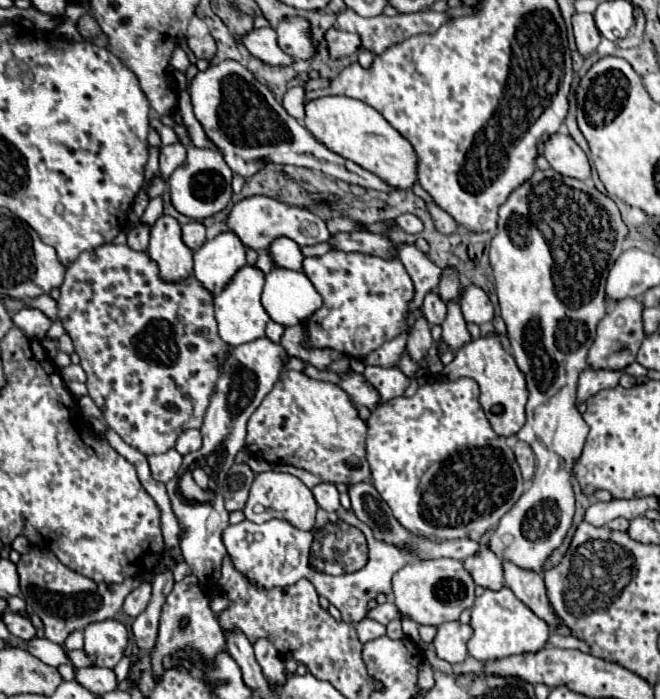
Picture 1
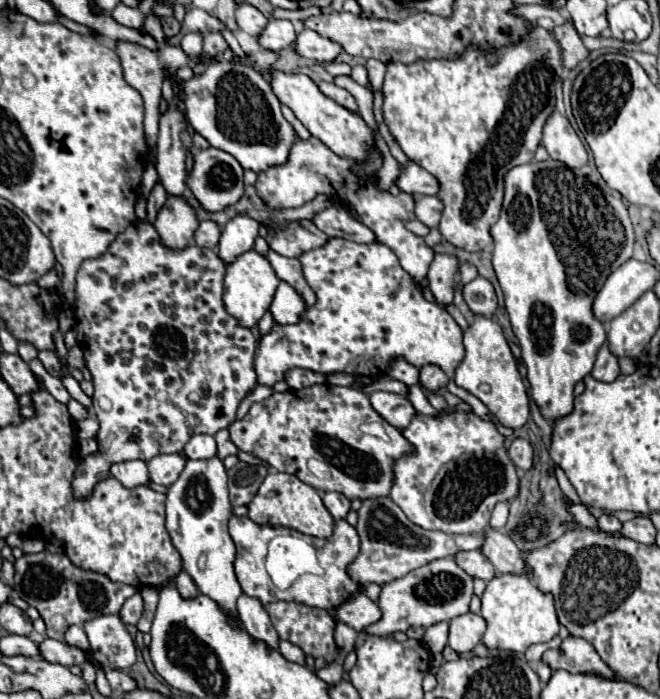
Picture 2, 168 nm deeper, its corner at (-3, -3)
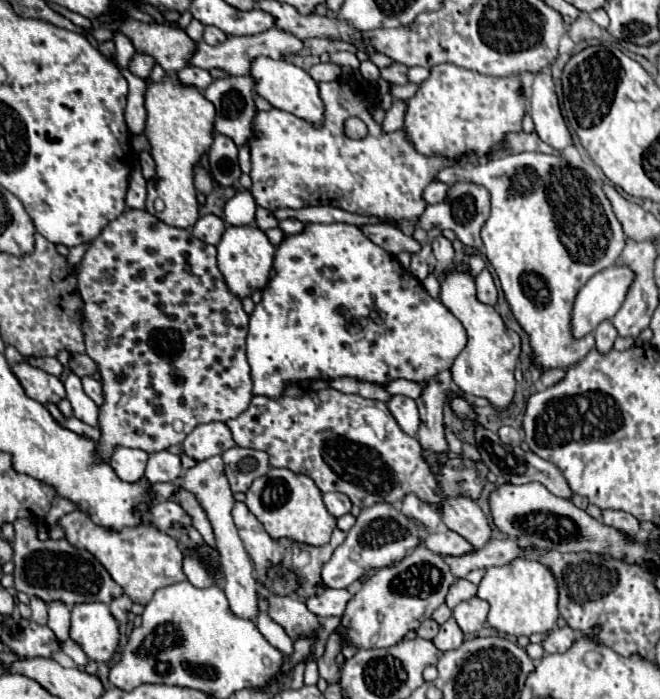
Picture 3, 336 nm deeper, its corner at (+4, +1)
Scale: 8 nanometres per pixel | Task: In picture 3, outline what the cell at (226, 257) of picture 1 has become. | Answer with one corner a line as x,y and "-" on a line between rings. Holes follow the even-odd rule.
243,190
237,192
227,204
225,204
225,214
223,220
227,226
249,226
255,220
255,200
251,192

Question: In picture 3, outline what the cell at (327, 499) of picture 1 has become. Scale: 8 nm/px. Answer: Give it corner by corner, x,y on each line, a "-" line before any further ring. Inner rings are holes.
327,492
327,494
323,494
323,502
325,502
329,514
335,516
335,518
339,518
339,516
343,516
343,514
347,514
351,510
349,498
345,494
339,494
339,492

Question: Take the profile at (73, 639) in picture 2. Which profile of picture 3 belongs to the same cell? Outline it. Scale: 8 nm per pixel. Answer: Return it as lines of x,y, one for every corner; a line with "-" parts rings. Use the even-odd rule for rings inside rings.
51,602
49,604
49,620
47,626
53,630
59,642
69,640
69,608
63,602

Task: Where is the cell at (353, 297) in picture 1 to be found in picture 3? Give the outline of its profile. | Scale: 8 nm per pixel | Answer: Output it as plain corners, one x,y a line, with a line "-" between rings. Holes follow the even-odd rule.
307,224
297,236
287,236
275,254
275,278
263,288
263,298
249,316
247,360
251,366
253,394
279,398
285,382
319,378
359,378
387,384
395,378
425,382
449,370
465,348
467,334
439,300
431,298
421,282
407,272
397,256
369,242
351,224

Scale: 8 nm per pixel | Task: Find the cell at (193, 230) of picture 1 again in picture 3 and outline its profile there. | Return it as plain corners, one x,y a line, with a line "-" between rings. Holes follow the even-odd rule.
201,216
191,232
195,238
201,238
203,242
215,246
221,240
221,234
225,232
225,222
219,216

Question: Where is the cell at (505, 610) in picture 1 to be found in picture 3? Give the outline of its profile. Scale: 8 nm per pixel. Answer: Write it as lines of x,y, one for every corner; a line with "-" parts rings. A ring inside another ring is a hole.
517,558
507,566
495,566
489,568
479,584
477,596
485,602
489,602
489,626
501,634
507,636
531,636
535,632
549,632
557,618
557,584
553,574
549,572
547,566
527,560
527,558

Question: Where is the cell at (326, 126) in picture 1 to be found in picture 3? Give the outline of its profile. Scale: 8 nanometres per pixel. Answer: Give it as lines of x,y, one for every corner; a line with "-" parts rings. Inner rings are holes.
255,58
251,76
255,78
255,92
263,96
273,108
285,110
289,114
295,114
301,120
307,120
311,126
321,126
325,118
325,106
321,102
317,82
299,66
289,64
285,60
271,60
271,58

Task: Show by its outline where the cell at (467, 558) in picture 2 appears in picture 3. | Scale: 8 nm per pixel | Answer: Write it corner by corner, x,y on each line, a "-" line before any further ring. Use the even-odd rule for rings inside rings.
441,528
437,532
427,534
425,546
429,550
441,554
441,556
449,556
449,554
453,554
453,556
457,556
457,554
469,554
469,550
473,550
473,546
465,538
461,538
459,534
451,532
447,528

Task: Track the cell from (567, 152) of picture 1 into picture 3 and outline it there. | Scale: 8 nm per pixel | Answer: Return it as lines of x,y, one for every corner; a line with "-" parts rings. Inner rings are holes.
547,74
535,76
531,94
529,94
529,114
535,122
537,136
545,144
553,146
555,150
565,150
567,146
573,144
567,124
559,110
559,102
555,96
555,86
553,86
551,76

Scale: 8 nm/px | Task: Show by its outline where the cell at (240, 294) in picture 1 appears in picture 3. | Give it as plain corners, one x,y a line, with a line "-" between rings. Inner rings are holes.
231,226
225,230
221,242
217,244
217,264
223,272
225,284
229,286
229,292
237,296
239,300
249,298
251,292
263,290
269,284
269,272
273,268
273,256
275,248
269,244
265,232
261,232
257,226

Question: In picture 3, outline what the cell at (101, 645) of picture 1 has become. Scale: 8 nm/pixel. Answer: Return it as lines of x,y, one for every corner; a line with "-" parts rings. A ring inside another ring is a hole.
101,602
91,604
75,604
71,608
71,638
85,650
85,654
93,662
111,662
121,640
121,632
113,614
109,614
109,606

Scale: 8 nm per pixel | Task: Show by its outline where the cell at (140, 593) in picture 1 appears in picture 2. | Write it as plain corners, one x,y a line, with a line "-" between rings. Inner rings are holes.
136,592
132,598
128,598
128,602
124,602
120,610
120,618
124,624
136,624
140,616
142,616
142,596

